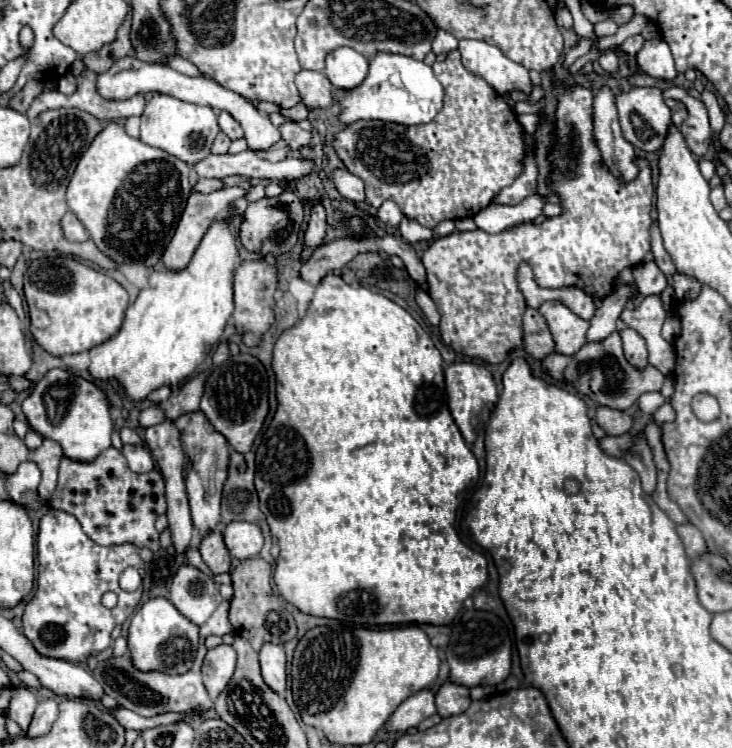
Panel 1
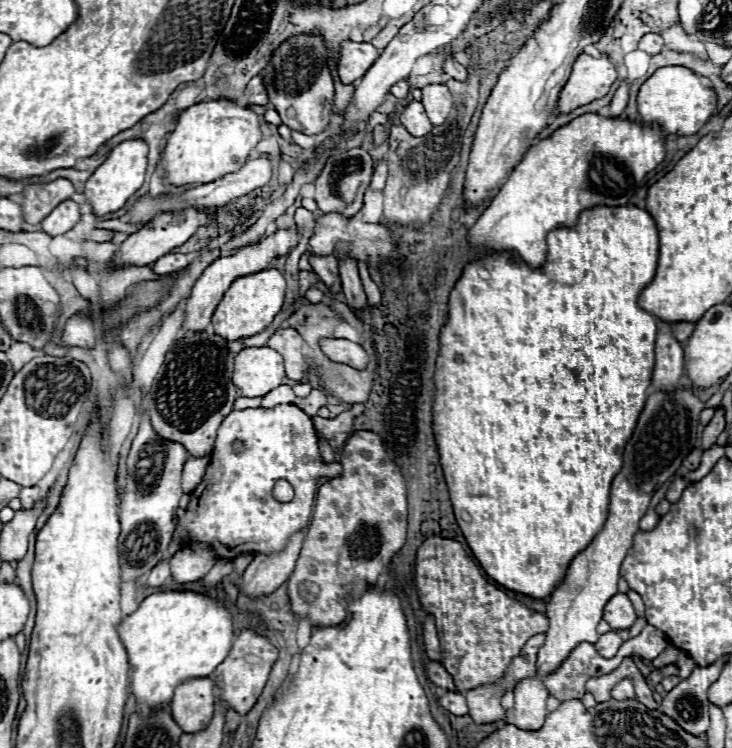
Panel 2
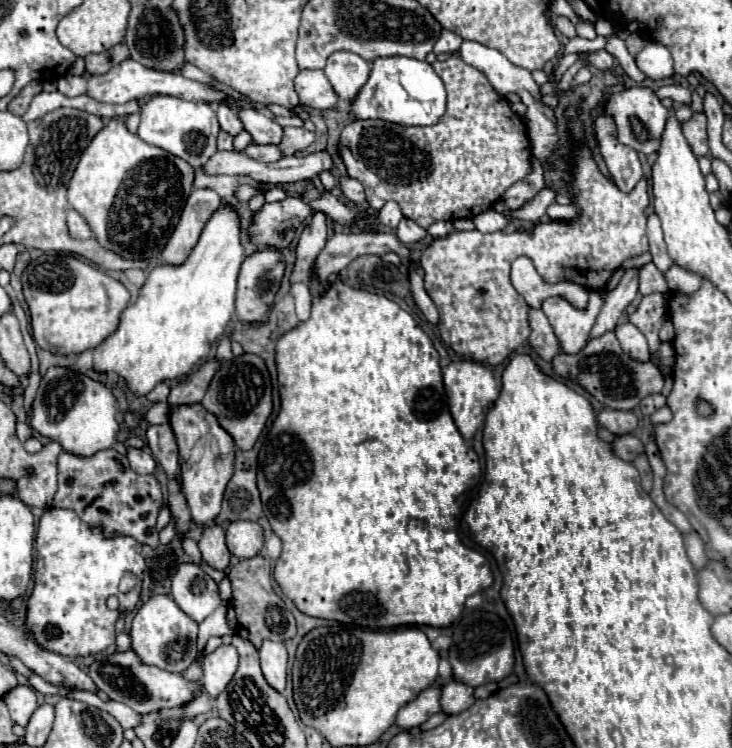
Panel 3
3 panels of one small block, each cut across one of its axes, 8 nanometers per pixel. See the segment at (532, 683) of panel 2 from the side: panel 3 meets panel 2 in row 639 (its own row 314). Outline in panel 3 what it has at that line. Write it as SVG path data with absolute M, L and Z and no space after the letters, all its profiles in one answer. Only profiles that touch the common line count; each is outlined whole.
M550 296L542 302L542 310L548 316L554 334L558 336L566 354L580 352L590 340L590 330L602 308L600 296L590 296L586 308L574 308L562 296Z

